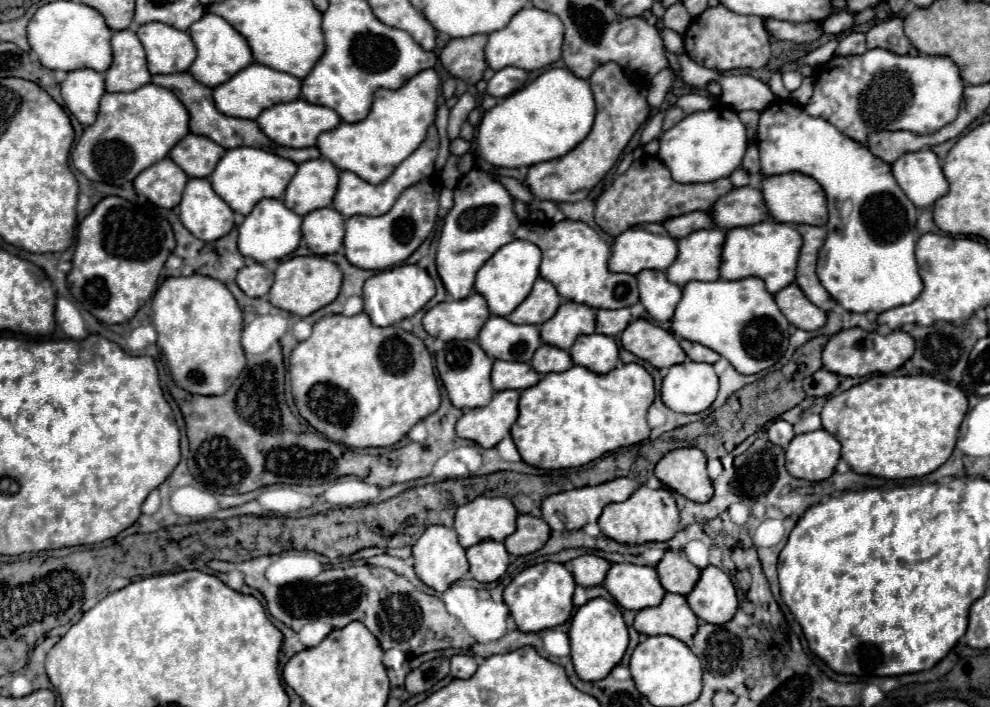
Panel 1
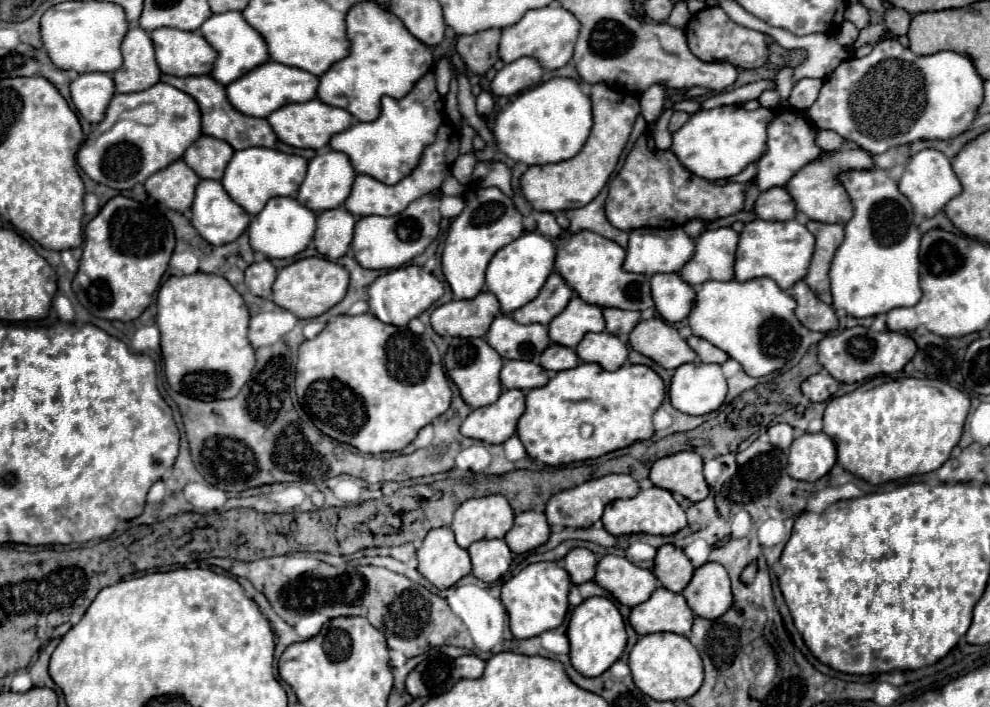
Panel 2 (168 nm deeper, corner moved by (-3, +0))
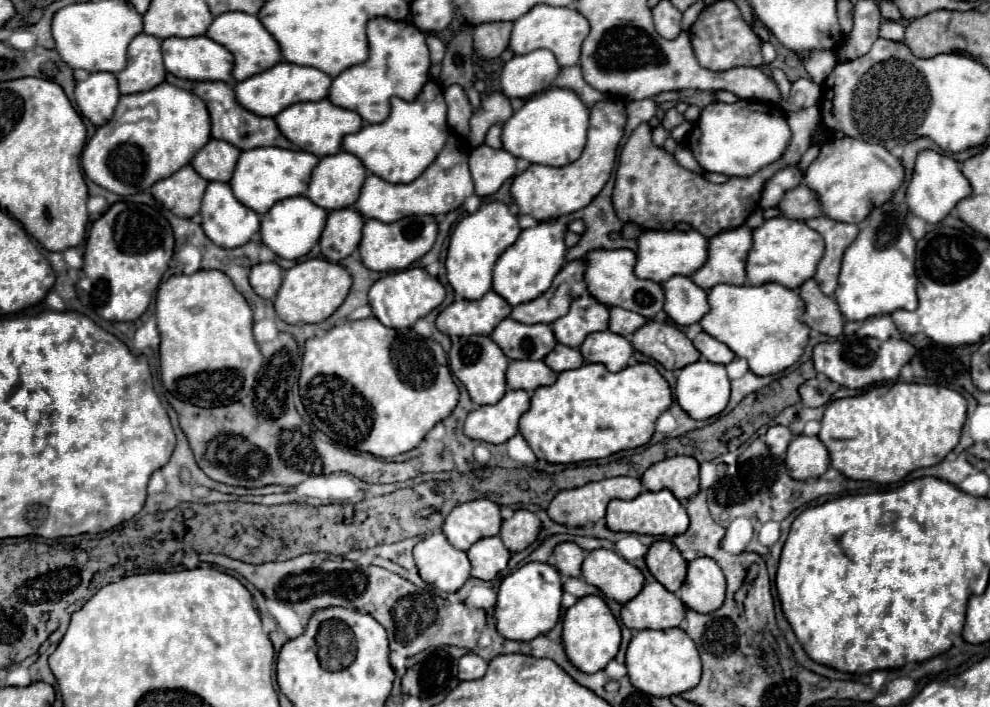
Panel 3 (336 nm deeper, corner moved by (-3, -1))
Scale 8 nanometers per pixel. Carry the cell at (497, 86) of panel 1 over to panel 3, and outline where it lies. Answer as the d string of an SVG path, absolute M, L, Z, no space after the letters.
M549 50L513 56L501 72L501 92L507 98L529 98L547 90L559 72L559 64Z

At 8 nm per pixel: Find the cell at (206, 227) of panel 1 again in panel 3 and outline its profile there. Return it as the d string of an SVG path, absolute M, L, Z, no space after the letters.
M211 182L205 190L203 202L201 202L201 228L207 234L211 242L215 242L221 248L237 248L251 240L251 236L259 230L259 214L243 206L231 192L229 184Z

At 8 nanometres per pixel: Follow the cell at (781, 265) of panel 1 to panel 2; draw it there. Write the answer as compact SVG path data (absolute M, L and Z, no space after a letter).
M755 219L745 225L739 237L735 279L749 281L755 277L771 277L781 289L791 289L797 281L807 275L811 257L815 251L815 237L799 221L763 221Z

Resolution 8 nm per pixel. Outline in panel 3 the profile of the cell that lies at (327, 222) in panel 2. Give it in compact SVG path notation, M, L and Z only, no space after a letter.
M355 208L347 210L333 210L327 216L319 246L321 254L329 262L339 262L347 258L361 240L361 228L365 220Z

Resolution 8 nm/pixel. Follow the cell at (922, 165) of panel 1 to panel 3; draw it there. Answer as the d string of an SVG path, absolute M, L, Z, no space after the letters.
M933 150L919 152L911 182L909 182L907 192L905 192L905 202L915 216L923 218L929 224L937 224L955 208L955 204L959 200L967 198L969 194L971 194L971 184L961 174L959 164L951 156L943 156L943 154L937 154Z

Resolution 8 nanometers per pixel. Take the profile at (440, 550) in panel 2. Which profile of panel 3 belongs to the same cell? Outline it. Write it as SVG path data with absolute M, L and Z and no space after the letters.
M443 532L423 538L413 550L419 576L443 592L457 592L469 578L471 564L465 552L449 544Z

